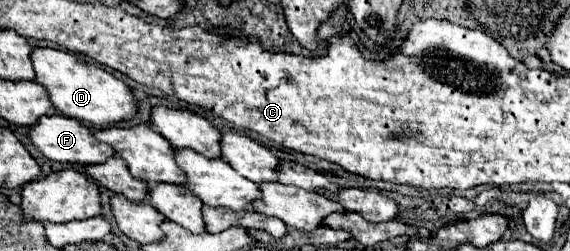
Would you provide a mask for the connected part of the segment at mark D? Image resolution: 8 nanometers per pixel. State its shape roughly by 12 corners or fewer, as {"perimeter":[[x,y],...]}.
{"perimeter":[[32,50],[52,106],[100,128],[130,120],[122,80],[72,52]]}

